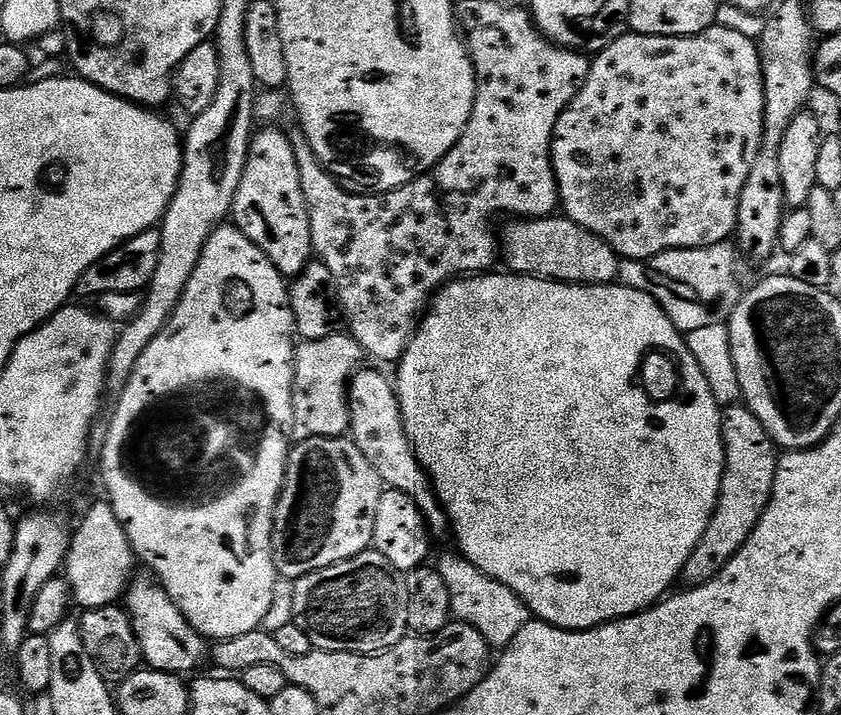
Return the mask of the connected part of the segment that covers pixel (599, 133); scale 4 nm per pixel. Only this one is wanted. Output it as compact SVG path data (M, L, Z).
M713 26L697 36L643 36L634 31L629 31L628 36L617 35L610 46L595 53L580 93L573 98L554 126L552 165L563 215L578 227L590 230L605 240L621 258L646 261L651 256L676 252L679 248L714 246L725 243L731 237L728 235L736 232L742 186L746 186L746 178L750 178L750 166L754 166L754 158L758 158L758 150L762 146L764 83L757 41L736 28L720 27Z

